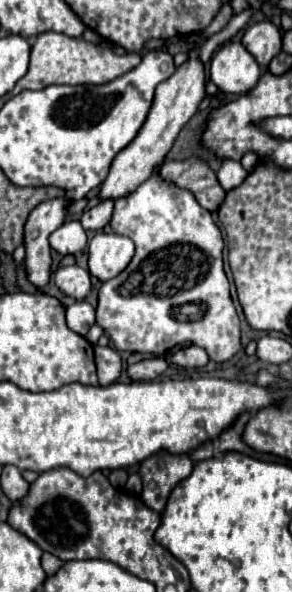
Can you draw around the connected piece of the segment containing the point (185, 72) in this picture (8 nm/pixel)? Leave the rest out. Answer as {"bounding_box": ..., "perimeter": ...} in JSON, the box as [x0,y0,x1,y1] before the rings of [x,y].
{"bounding_box":[97,50,205,200],"perimeter":[[[193,50],[189,56],[191,58],[183,66],[179,66],[177,72],[169,80],[165,80],[157,86],[153,106],[151,106],[147,120],[143,122],[139,134],[111,162],[109,174],[99,186],[99,194],[97,194],[99,200],[125,198],[131,192],[135,192],[139,184],[149,180],[153,176],[155,168],[165,162],[165,156],[169,154],[169,150],[171,150],[175,138],[179,136],[181,128],[197,112],[197,106],[205,96],[205,72],[203,72],[203,64],[197,60],[197,50]]]}

